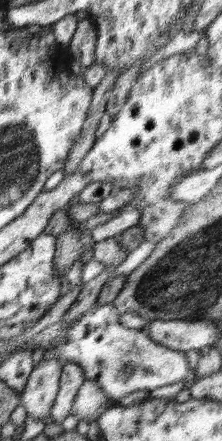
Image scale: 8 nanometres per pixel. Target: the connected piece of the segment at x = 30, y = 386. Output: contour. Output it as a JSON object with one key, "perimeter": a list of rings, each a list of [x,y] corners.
{"perimeter":[[[55,358],[36,365],[28,377],[26,386],[20,394],[21,406],[26,409],[27,417],[44,421],[51,415],[52,406],[62,384],[63,366],[68,361]]]}

